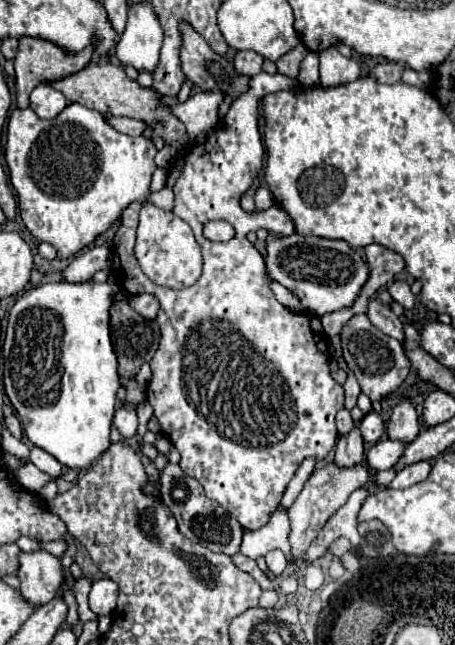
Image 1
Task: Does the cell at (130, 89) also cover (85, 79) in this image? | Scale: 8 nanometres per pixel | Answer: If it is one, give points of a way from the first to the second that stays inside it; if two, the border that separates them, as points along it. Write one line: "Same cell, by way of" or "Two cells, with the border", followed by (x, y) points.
Same cell, by way of (108, 89)

